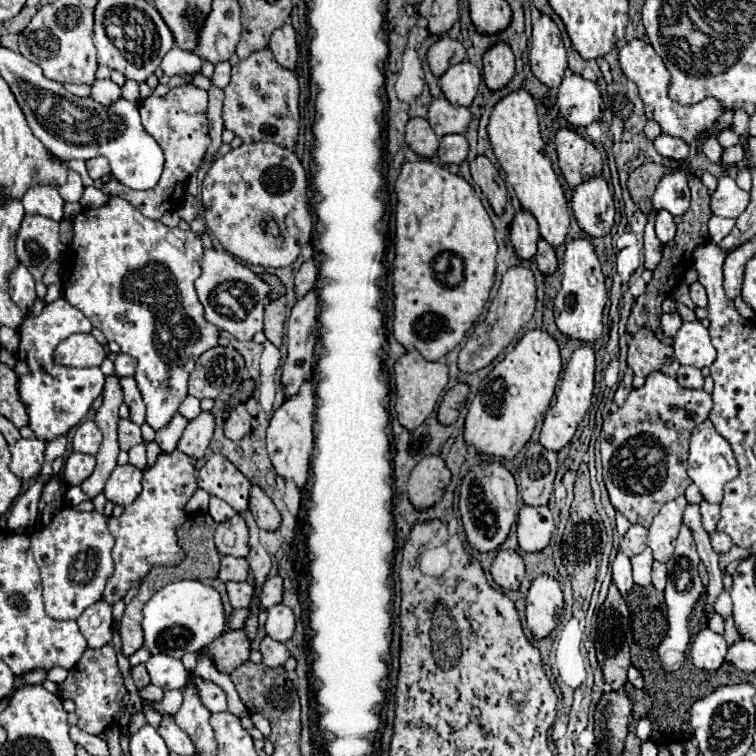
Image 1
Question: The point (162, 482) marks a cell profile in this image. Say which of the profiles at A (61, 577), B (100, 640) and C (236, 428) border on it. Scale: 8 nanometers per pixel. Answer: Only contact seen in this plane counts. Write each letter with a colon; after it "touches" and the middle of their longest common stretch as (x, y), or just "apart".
A: touches (111, 556)
B: touches (107, 601)
C: apart

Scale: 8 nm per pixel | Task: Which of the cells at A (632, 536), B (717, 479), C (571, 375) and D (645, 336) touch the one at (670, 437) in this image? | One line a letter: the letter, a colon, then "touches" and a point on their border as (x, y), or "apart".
A: touches (641, 525)
B: touches (688, 450)
C: apart
D: touches (655, 370)

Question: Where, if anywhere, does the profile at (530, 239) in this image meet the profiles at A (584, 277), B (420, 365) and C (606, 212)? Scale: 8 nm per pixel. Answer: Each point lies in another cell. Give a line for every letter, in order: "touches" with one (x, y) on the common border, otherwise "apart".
A: apart
B: apart
C: apart

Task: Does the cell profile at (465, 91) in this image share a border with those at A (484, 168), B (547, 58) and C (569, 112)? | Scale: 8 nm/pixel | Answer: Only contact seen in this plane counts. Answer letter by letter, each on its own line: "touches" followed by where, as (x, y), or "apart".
A: apart
B: apart
C: apart

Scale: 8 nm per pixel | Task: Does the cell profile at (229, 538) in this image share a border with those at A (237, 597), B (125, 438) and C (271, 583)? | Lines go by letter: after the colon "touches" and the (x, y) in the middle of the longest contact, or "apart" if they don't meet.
A: apart
B: apart
C: apart

